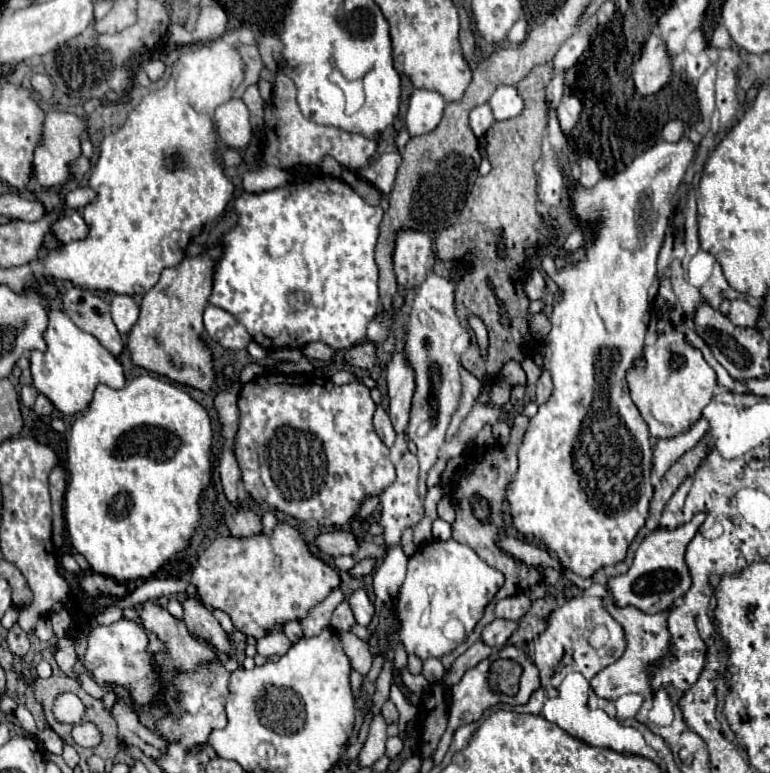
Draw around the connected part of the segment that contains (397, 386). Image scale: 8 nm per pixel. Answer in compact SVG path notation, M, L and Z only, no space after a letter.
M397 352L393 356L393 360L387 364L389 418L391 418L393 428L395 428L397 434L403 434L405 428L407 428L413 390L415 390L413 370L409 370L405 358L401 358L401 352Z

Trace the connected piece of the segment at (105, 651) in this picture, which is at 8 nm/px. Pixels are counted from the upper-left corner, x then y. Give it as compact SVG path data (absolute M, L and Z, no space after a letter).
M121 618L111 626L97 626L89 632L89 646L83 664L93 674L93 680L97 684L105 688L109 688L109 684L113 682L123 684L129 690L133 704L149 706L155 702L159 686L157 686L157 672L153 670L151 656L145 652L145 648L147 648L147 634L143 626L127 618Z

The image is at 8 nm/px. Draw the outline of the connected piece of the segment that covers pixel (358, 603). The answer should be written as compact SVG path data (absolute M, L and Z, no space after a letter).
M355 590L351 596L349 596L349 606L353 610L353 616L357 620L357 624L361 626L369 626L373 614L375 614L375 608L373 608L373 602L369 600L367 592L365 590Z

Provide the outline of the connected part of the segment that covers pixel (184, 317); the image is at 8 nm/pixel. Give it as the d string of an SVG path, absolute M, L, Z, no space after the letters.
M219 248L207 250L203 256L185 256L177 268L165 268L159 282L143 296L137 324L127 334L127 350L135 366L167 376L169 380L209 392L215 382L213 352L201 340L203 310L211 294L213 268Z

